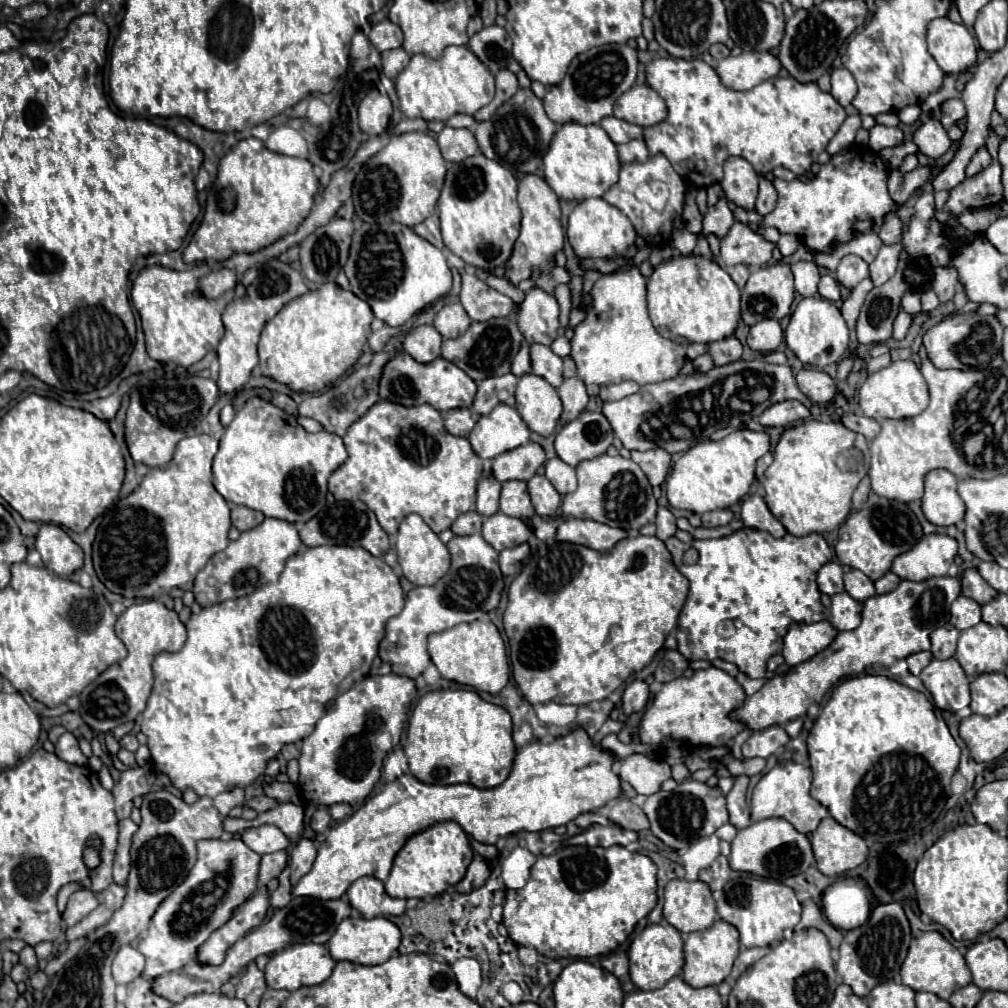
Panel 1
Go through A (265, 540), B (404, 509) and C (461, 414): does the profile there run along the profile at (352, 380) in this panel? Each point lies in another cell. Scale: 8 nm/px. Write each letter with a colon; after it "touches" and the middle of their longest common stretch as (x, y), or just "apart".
A: apart
B: touches (360, 416)
C: apart

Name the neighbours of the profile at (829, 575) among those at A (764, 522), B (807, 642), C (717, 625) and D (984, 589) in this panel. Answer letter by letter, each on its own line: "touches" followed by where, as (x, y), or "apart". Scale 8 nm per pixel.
A: apart
B: apart
C: touches (816, 575)
D: apart

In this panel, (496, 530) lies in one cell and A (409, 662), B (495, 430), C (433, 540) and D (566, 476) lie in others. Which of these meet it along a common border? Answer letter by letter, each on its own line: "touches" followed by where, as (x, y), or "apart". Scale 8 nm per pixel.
A: touches (488, 543)
B: apart
C: apart
D: apart

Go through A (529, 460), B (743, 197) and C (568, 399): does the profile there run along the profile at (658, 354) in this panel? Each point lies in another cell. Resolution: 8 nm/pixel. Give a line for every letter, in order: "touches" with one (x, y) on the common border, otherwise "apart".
A: apart
B: apart
C: touches (581, 379)

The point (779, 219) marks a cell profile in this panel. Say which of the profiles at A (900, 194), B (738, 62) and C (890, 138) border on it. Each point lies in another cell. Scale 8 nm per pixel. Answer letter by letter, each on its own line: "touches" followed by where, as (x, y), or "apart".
A: touches (888, 190)
B: apart
C: touches (872, 149)

